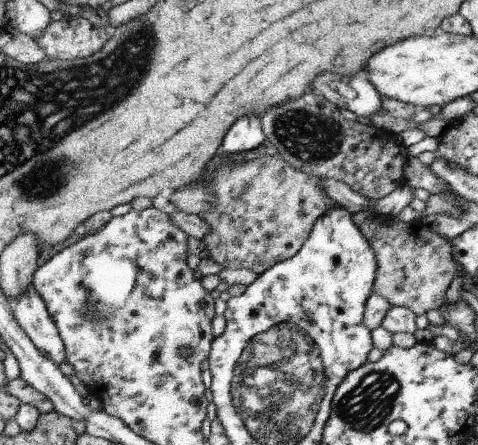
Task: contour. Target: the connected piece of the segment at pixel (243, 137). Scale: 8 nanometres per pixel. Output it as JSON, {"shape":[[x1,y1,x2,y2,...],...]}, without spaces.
{"shape":[[243,115,239,117,225,133,221,151,225,153,241,153,251,151,263,145,264,135,259,129,257,115]]}

